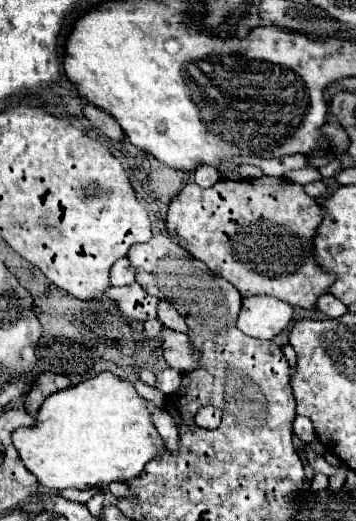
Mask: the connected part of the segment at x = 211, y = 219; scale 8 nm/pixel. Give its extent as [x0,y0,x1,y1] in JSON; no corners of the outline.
[165,177,333,309]

